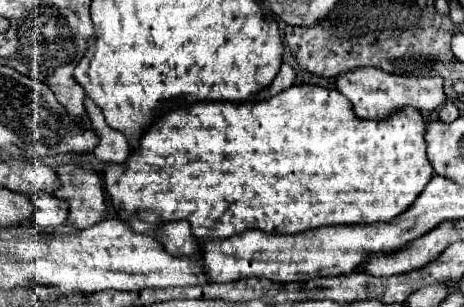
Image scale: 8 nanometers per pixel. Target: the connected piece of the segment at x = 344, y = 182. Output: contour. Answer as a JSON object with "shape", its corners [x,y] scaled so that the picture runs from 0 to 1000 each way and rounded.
{"shape":[[[627,280],[606,306],[567,332],[425,332],[351,365],[330,397],[330,410],[321,410],[321,423],[304,443],[304,476],[295,476],[295,489],[282,489],[278,515],[265,534],[231,534],[222,547],[222,593],[248,691],[291,759],[302,762],[332,759],[341,730],[373,717],[403,717],[412,730],[416,769],[446,782],[498,775],[528,749],[563,749],[571,762],[644,762],[696,736],[838,723],[864,691],[873,691],[912,625],[920,593],[933,580],[933,541],[925,541],[916,502],[916,423],[920,384],[903,358],[873,352],[834,391],[782,391],[761,371],[761,345],[752,345],[752,326],[722,293],[688,280]]]}

